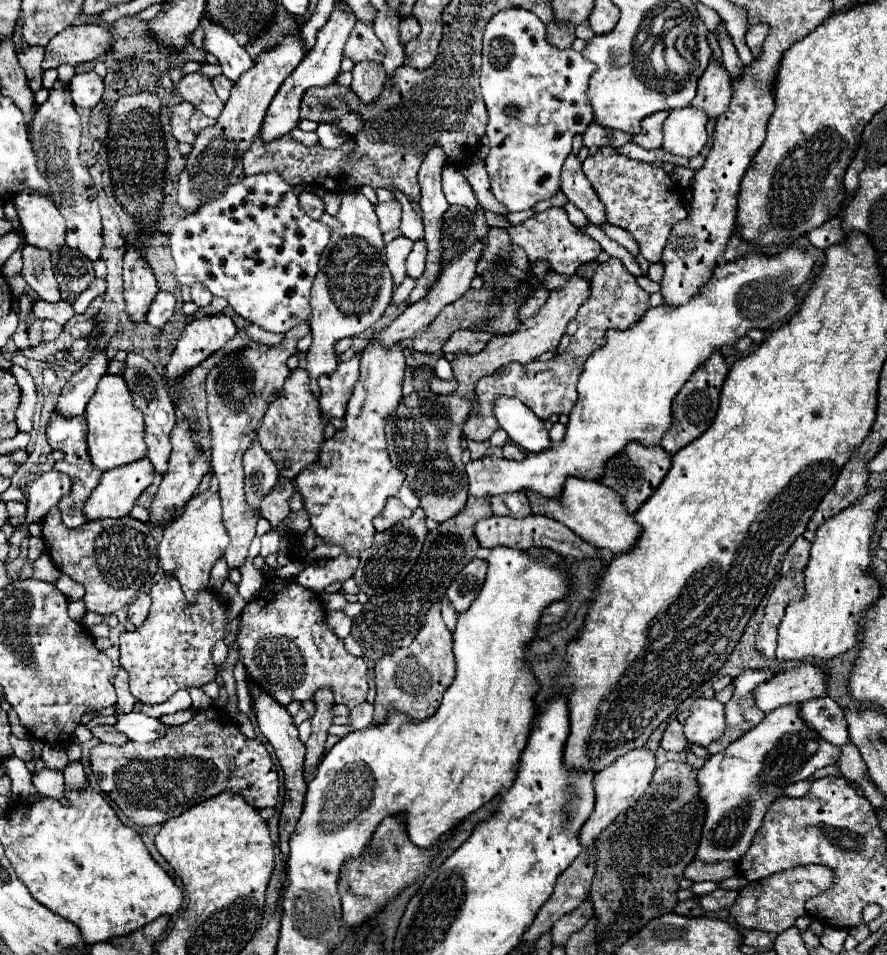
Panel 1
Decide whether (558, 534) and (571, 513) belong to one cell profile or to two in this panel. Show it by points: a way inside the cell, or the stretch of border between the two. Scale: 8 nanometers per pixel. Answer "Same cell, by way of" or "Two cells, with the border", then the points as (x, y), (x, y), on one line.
Two cells, with the border (532, 513), (554, 518), (557, 522), (570, 528), (585, 542), (589, 542), (589, 544), (596, 546), (598, 549), (610, 551), (614, 556)

